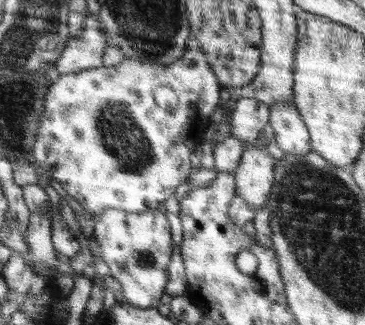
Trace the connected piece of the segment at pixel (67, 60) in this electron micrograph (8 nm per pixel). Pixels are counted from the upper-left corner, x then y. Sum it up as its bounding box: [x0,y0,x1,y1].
[55,16,108,77]

